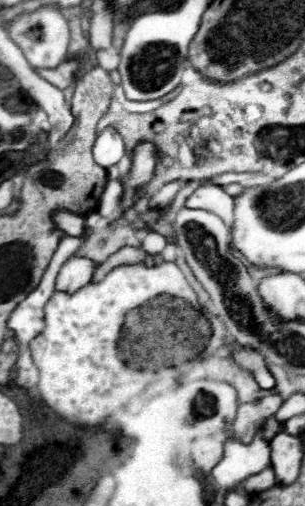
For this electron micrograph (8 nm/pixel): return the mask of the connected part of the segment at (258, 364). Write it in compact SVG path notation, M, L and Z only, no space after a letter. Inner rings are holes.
M233 349L231 351L233 359L237 365L241 365L243 369L251 371L257 379L257 383L263 387L263 389L273 389L275 385L275 379L271 377L271 373L267 371L267 365L265 365L265 359L255 351L255 349Z

